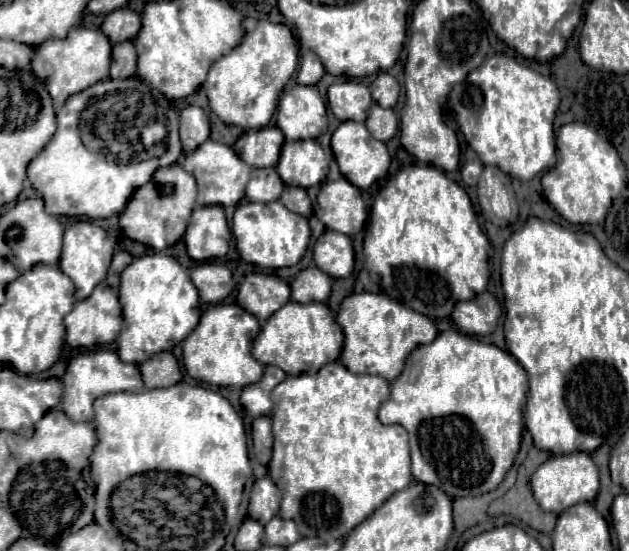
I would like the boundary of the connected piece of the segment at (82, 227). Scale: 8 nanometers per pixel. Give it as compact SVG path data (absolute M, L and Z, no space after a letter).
M80 220L70 224L64 230L64 248L62 248L62 256L60 256L60 270L74 282L76 300L88 298L92 294L94 286L106 278L112 254L114 254L114 248L112 248L110 240L106 238L106 232L93 221Z

